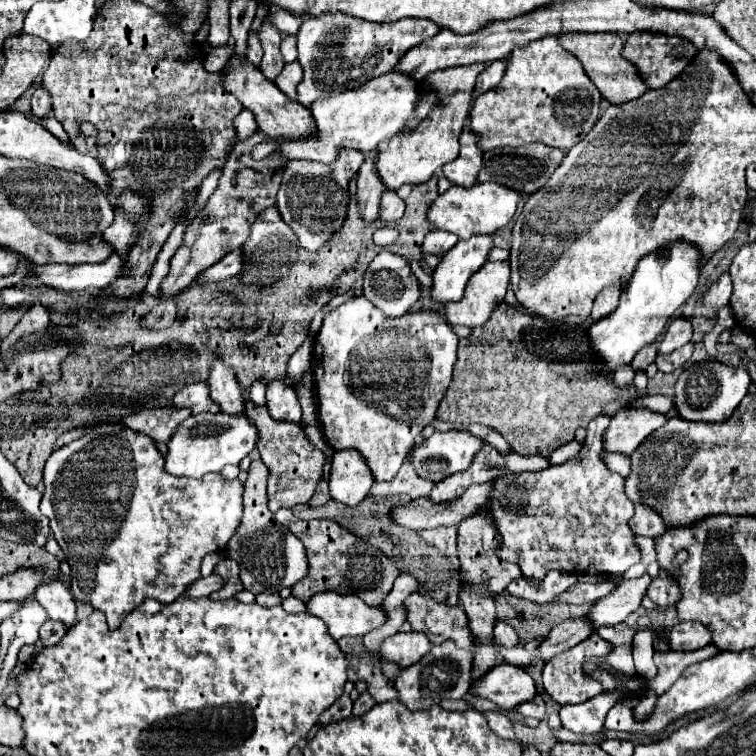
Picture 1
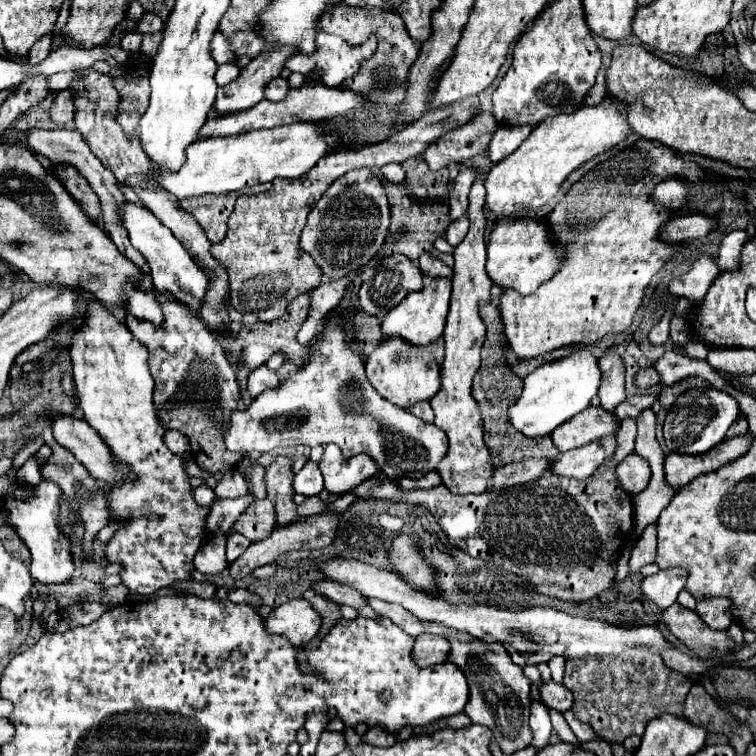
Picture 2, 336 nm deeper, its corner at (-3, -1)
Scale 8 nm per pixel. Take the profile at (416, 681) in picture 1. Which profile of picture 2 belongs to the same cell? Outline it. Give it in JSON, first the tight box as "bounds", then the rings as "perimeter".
{"bounds":[363,727,395,747],"perimeter":[[[371,727],[363,735],[363,743],[375,745],[375,747],[391,747],[391,745],[395,745],[395,735],[387,735],[385,731],[379,731],[379,727]]]}

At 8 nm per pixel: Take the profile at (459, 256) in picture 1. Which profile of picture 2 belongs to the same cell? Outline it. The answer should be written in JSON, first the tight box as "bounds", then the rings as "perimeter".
{"bounds":[381,279,451,345],"perimeter":[[[433,279],[429,285],[425,285],[421,291],[411,293],[403,303],[395,305],[381,321],[381,337],[399,337],[409,345],[429,345],[431,341],[439,339],[445,329],[447,321],[447,307],[449,307],[449,297],[451,297],[451,283],[447,279]]]}

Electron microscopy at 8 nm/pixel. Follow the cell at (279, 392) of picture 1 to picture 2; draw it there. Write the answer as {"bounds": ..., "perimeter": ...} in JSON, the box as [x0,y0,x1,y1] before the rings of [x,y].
{"bounds":[249,365,279,397],"perimeter":[[[267,365],[257,367],[251,375],[249,375],[249,395],[257,397],[259,393],[263,393],[269,387],[277,387],[279,385],[279,377],[275,375],[275,371],[271,371]]]}

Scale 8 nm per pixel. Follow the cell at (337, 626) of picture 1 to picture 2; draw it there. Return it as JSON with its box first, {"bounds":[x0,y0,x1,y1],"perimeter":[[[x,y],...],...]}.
{"bounds":[263,599,321,647],"perimeter":[[[293,599],[273,607],[273,611],[263,621],[269,633],[287,637],[293,647],[309,643],[321,627],[319,615],[315,615],[305,599]]]}

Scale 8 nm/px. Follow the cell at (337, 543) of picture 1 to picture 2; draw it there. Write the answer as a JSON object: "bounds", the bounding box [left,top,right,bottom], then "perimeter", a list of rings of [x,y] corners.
{"bounds":[303,591,341,635],"perimeter":[[[305,591],[303,597],[305,597],[305,599],[311,603],[311,607],[319,613],[319,617],[321,617],[321,621],[323,621],[319,633],[325,635],[325,633],[333,627],[333,623],[337,623],[339,617],[341,617],[337,605],[335,605],[333,601],[329,601],[329,599],[323,599],[321,595],[315,595],[313,591]]]}

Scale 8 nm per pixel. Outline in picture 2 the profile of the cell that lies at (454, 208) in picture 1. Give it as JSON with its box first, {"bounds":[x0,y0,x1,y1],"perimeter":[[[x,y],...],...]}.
{"bounds":[487,97,631,215],"perimeter":[[[605,97],[595,107],[579,107],[573,113],[561,113],[541,121],[531,135],[503,161],[495,163],[487,175],[487,205],[499,215],[517,215],[547,203],[561,187],[561,183],[583,163],[617,147],[631,135],[627,123],[627,103]]]}

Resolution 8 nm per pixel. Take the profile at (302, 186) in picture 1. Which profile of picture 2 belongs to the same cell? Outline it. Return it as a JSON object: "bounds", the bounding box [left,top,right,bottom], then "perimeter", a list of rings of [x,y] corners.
{"bounds":[301,169,391,279],"perimeter":[[[371,169],[349,171],[331,183],[331,187],[311,209],[307,225],[301,233],[301,247],[315,259],[315,263],[319,263],[327,277],[341,279],[377,255],[387,239],[389,221],[391,205],[381,179]]]}

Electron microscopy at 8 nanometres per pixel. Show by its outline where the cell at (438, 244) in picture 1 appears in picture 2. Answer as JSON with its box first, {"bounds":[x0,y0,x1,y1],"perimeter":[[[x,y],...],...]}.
{"bounds":[445,215,469,247],"perimeter":[[[465,215],[459,217],[459,219],[455,219],[455,221],[447,227],[447,231],[445,231],[445,239],[447,239],[447,243],[453,245],[453,247],[457,247],[457,245],[465,239],[467,229],[469,229],[469,219],[467,219]]]}

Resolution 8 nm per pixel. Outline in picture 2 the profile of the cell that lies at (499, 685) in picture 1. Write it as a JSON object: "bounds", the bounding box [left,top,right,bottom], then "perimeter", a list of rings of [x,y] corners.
{"bounds":[307,615,467,735],"perimeter":[[[359,615],[351,621],[339,619],[339,623],[329,629],[321,643],[317,647],[311,647],[307,653],[309,671],[315,673],[315,677],[319,679],[319,683],[313,685],[313,693],[321,699],[323,705],[335,707],[337,717],[347,727],[365,723],[367,727],[381,727],[391,735],[397,735],[403,727],[425,727],[437,719],[461,713],[467,705],[467,681],[459,667],[445,661],[435,667],[421,669],[411,659],[411,651],[413,637],[387,617],[367,619]]]}

